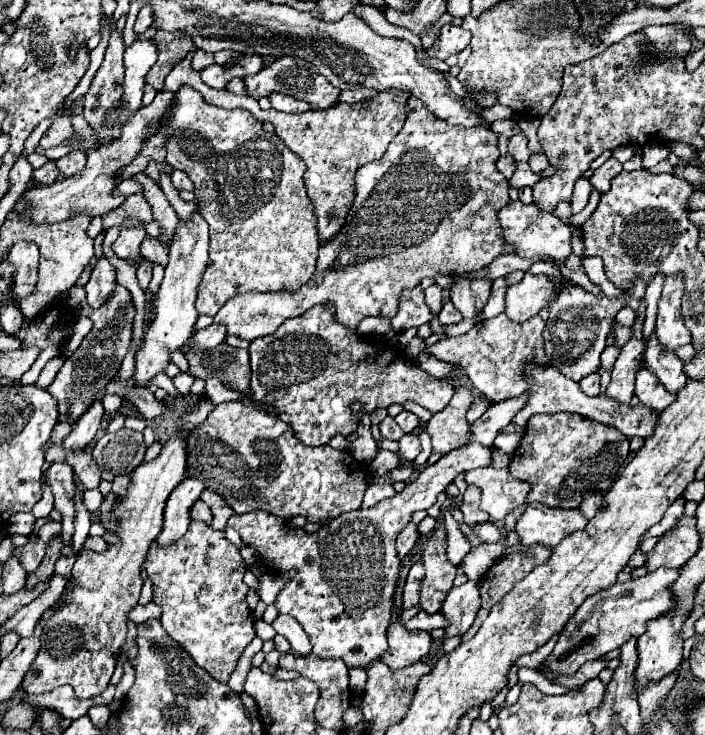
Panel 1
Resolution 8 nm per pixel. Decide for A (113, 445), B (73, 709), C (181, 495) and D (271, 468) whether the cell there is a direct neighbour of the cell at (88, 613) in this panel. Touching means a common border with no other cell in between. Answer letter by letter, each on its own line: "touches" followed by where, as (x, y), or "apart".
A: touches (136, 468)
B: touches (72, 689)
C: touches (164, 508)
D: touches (188, 438)

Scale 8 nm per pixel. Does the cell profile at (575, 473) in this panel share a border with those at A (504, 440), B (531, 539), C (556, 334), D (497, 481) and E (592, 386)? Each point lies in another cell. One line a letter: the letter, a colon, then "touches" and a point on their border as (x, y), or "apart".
A: touches (518, 444)
B: touches (540, 503)
C: apart
D: touches (524, 498)
E: apart

